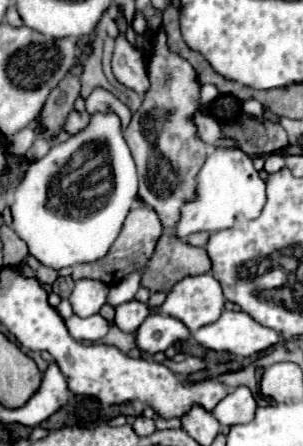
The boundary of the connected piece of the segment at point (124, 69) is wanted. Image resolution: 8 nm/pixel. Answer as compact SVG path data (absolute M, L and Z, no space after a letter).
M119 34L115 40L115 52L113 52L113 74L117 80L129 88L133 88L141 98L145 96L149 88L149 78L145 72L145 58L143 54L125 38L125 34Z

